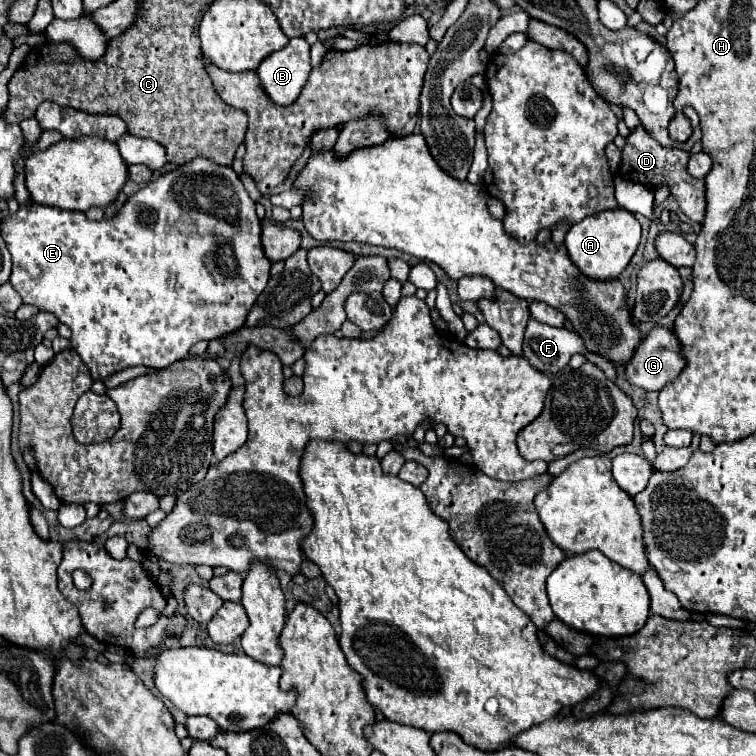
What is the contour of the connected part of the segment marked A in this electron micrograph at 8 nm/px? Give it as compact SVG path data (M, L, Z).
M619 208L615 212L599 212L595 216L587 216L579 224L573 224L565 236L565 248L581 274L595 282L609 282L619 278L619 274L627 268L629 260L637 252L639 240L641 224L631 212Z

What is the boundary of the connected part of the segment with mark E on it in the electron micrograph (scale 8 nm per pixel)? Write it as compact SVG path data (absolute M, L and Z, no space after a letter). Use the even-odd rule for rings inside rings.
M191 160L187 166L177 166L177 170L161 174L157 180L151 180L137 194L127 198L123 210L113 218L103 218L101 222L87 220L83 212L63 212L59 208L43 208L33 204L31 208L19 208L13 218L3 218L3 238L13 256L13 272L9 284L23 298L25 304L33 304L39 310L53 312L59 322L67 324L73 330L71 346L79 352L81 360L87 364L91 378L105 382L111 374L121 372L131 366L151 366L167 368L177 360L183 360L189 354L189 348L199 340L210 341L224 334L235 332L245 325L245 318L253 308L259 294L265 290L271 276L271 260L267 260L261 246L261 220L255 214L255 202L245 192L239 176L231 166L219 166L211 160Z

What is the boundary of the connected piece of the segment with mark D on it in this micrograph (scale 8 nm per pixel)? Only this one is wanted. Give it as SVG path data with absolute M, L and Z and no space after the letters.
M637 126L631 130L625 148L621 150L621 166L619 176L637 184L643 184L647 188L659 188L667 186L675 202L681 206L685 216L689 220L701 222L705 216L705 182L701 178L693 178L687 172L687 160L691 152L677 150L677 148L663 148L657 140L653 140L643 126Z

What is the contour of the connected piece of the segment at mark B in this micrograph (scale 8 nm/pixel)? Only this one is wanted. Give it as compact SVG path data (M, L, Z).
M291 38L285 48L267 56L257 68L263 92L277 106L289 106L297 100L309 72L309 44L305 38Z

